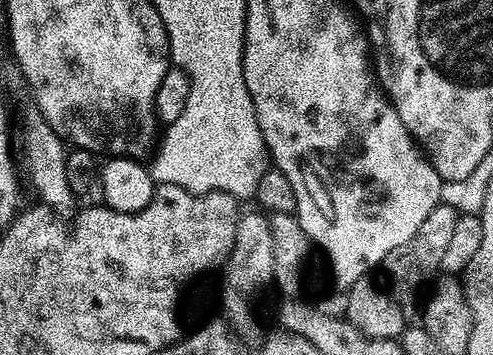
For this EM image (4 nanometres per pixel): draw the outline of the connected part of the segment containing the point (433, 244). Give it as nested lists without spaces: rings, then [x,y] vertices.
[[[439,204],[428,212],[428,220],[416,228],[416,236],[408,240],[408,244],[400,244],[400,248],[392,248],[384,263],[384,271],[390,277],[388,289],[399,302],[409,304],[423,297],[424,291],[439,277],[446,261],[448,243],[452,240],[452,231],[456,229],[459,213],[453,208]]]

